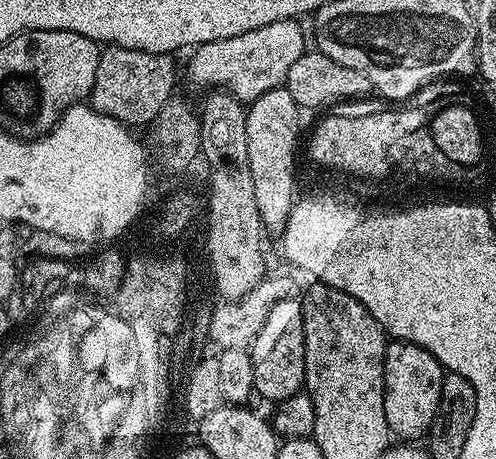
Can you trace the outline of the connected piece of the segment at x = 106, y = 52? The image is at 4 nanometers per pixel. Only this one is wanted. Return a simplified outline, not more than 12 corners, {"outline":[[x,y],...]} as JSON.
{"outline":[[100,49],[89,105],[150,127],[176,93],[171,54]]}

